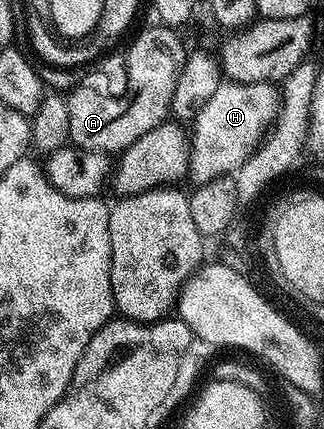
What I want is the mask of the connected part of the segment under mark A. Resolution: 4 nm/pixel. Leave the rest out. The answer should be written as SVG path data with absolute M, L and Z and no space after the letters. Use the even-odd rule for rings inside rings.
M169 27L145 29L133 41L129 54L124 54L125 93L120 97L111 97L99 91L94 97L88 97L83 90L74 88L67 97L67 123L69 124L69 141L76 148L87 151L99 151L110 155L120 154L122 149L131 147L135 139L143 139L147 131L159 127L170 116L175 95L175 83L179 83L179 71L187 56L187 49L181 46L174 30Z

